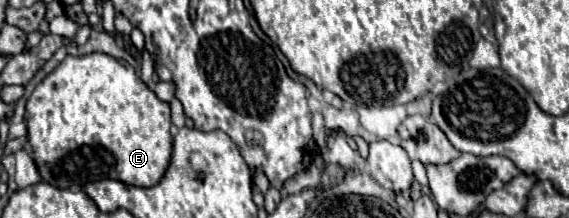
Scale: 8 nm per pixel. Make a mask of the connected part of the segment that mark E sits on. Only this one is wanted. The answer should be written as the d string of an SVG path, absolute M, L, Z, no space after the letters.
M104 52L66 56L32 92L26 120L42 180L58 188L80 190L86 182L104 178L154 186L170 164L170 104L162 102L130 64Z

